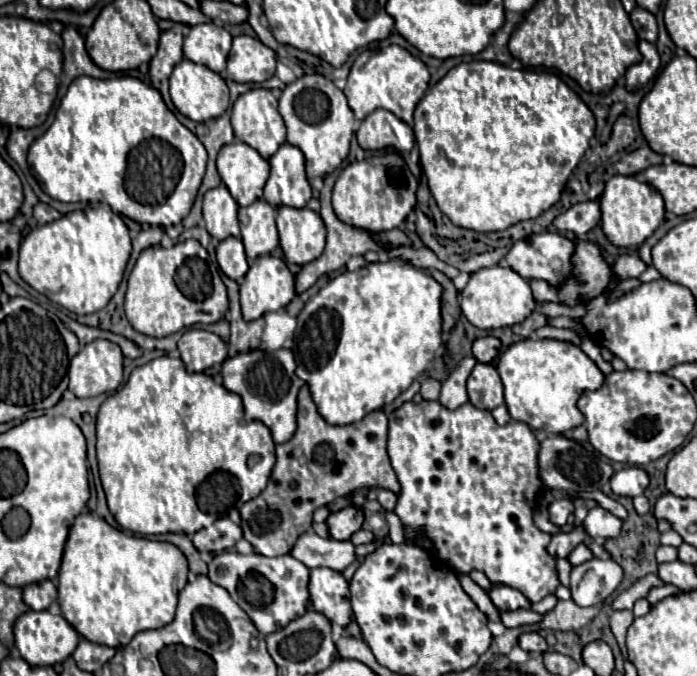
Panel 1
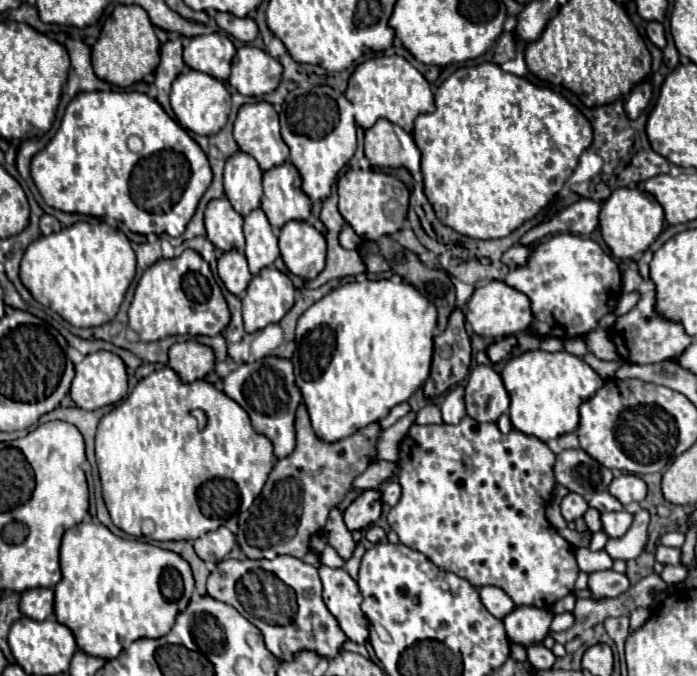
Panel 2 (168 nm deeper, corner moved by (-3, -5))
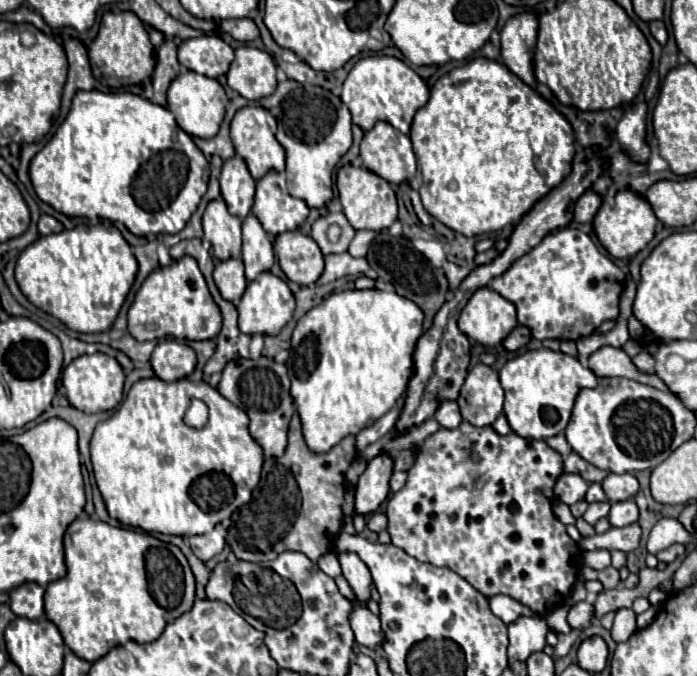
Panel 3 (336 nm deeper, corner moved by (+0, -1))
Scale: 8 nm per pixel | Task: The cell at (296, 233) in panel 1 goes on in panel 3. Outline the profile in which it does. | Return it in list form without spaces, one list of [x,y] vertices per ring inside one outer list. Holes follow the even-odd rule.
[[[301,230],[283,232],[275,238],[275,254],[285,276],[301,286],[313,284],[323,272],[323,254],[317,242]]]

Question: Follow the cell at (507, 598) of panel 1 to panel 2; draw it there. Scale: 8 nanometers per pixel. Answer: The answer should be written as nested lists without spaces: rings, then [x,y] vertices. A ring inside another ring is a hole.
[[[518,606],[504,618],[504,624],[510,642],[528,648],[534,644],[542,644],[542,640],[550,634],[552,618],[554,614],[546,608]]]

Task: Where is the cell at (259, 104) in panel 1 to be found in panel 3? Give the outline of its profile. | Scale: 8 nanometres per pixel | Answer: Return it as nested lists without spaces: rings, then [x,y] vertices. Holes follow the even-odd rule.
[[[245,106],[245,108],[237,110],[237,114],[231,120],[233,146],[235,146],[237,154],[247,162],[249,172],[255,180],[259,180],[265,172],[269,172],[273,168],[281,170],[281,172],[285,170],[285,150],[275,138],[275,128],[277,128],[275,118],[269,114],[269,110],[265,110],[261,106]]]

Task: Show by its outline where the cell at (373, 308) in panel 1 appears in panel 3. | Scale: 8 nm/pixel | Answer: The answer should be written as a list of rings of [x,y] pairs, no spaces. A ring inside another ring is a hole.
[[[377,288],[333,292],[297,320],[287,368],[291,378],[291,396],[303,422],[305,442],[313,452],[327,452],[339,440],[371,426],[395,406],[413,376],[413,352],[421,332],[423,310],[395,292]]]

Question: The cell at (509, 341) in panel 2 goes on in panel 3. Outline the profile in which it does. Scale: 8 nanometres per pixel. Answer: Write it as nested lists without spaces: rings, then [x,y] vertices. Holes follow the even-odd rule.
[[[517,326],[517,328],[501,342],[501,346],[503,346],[505,350],[517,350],[517,348],[521,348],[523,344],[527,344],[529,338],[531,338],[529,330],[525,330],[525,326]]]

